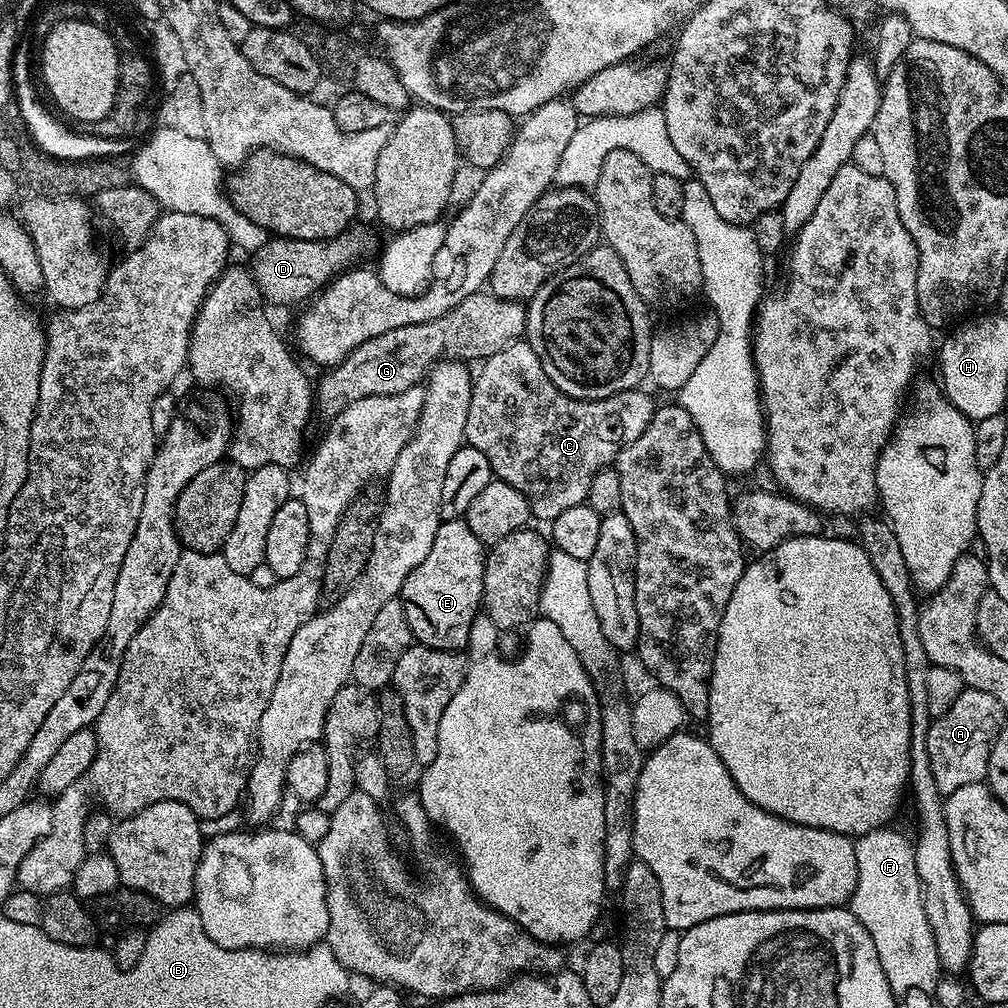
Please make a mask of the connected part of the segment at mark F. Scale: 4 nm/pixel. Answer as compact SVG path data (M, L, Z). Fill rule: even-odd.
M892 826L875 828L864 836L857 836L856 869L858 882L850 901L854 918L866 926L866 934L874 938L874 950L878 950L878 962L882 962L882 970L886 970L886 982L890 982L890 990L898 1002L909 1000L912 996L932 996L939 986L942 977L938 946L930 924L923 910L923 886L920 884L915 866L915 850L913 841L895 832Z

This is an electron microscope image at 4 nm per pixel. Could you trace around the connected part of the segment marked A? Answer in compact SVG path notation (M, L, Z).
M965 687L964 692L958 694L954 706L950 706L950 710L946 710L946 714L933 719L930 734L926 738L926 747L929 751L934 781L937 782L938 790L945 797L954 794L954 790L958 790L961 786L981 783L987 777L992 747L1005 722L1006 709L1000 705L998 698L994 698L994 694L986 694L986 690L974 690L970 687Z

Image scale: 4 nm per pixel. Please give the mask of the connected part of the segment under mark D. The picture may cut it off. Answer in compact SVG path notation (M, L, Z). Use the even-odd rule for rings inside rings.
M353 226L338 234L333 240L289 240L287 238L272 238L263 244L254 254L256 260L250 264L252 277L260 288L260 295L269 305L272 304L300 304L303 300L311 301L329 282L336 279L341 273L349 271L359 265L376 248L376 240L368 228Z

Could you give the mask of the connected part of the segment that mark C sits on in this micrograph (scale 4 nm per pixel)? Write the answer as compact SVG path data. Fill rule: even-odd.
M526 342L508 344L506 350L498 350L498 354L489 356L487 360L479 365L479 368L480 373L478 371L475 373L472 386L470 414L466 414L464 438L467 447L474 450L482 450L482 454L486 454L486 462L490 462L493 477L506 482L510 486L514 486L514 490L521 492L528 503L529 513L535 519L537 516L538 519L544 520L544 522L550 522L554 518L558 518L558 514L562 514L562 510L570 510L570 506L578 506L585 503L588 499L590 484L594 481L595 476L609 466L615 465L616 455L627 444L634 442L634 438L638 438L642 434L642 430L646 430L646 426L650 426L654 403L652 404L651 398L644 393L644 390L623 392L605 400L575 400L574 398L570 398L566 394L562 394L562 390L558 390L558 386L554 386L554 382L550 382L550 378L546 378L546 370L542 370L542 362L538 358L538 354L534 354L534 350Z

